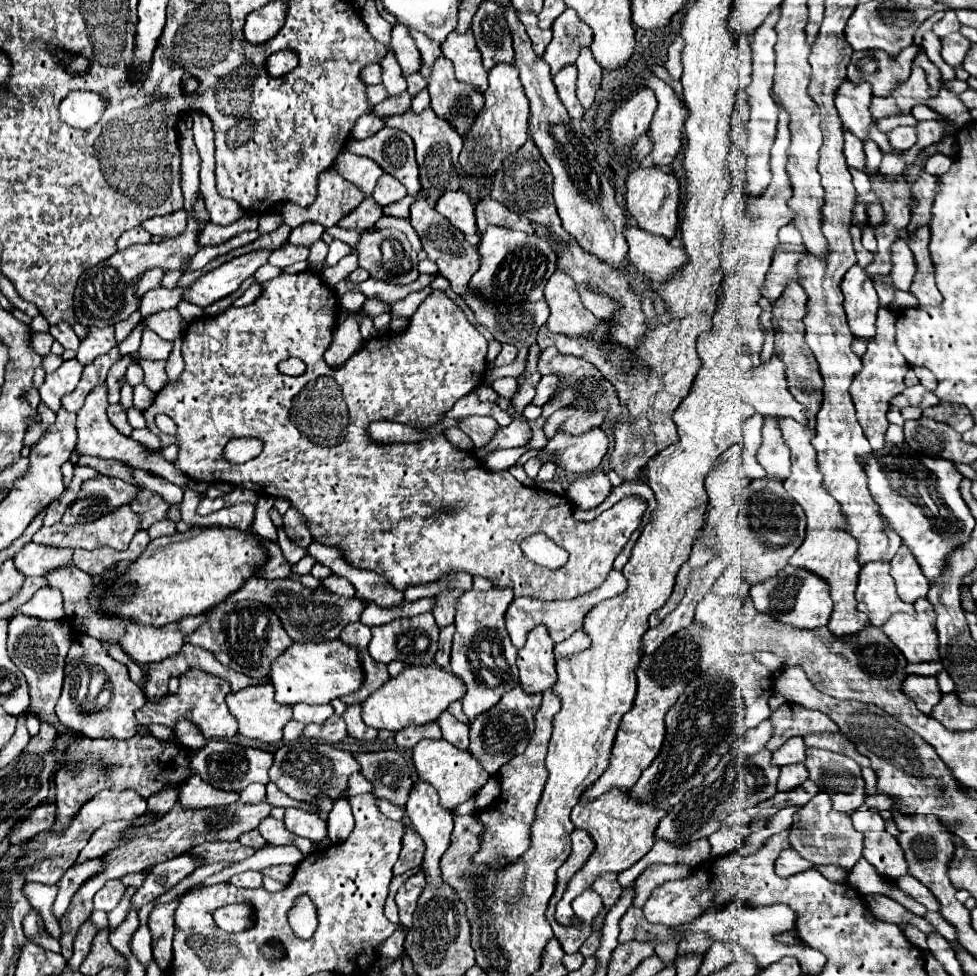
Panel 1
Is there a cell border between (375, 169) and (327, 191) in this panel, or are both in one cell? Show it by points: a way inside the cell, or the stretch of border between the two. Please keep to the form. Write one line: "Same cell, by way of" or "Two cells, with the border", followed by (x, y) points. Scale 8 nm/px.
Two cells, with the border (333, 167), (342, 177), (344, 177), (344, 179), (346, 179), (347, 182), (357, 185), (367, 196)

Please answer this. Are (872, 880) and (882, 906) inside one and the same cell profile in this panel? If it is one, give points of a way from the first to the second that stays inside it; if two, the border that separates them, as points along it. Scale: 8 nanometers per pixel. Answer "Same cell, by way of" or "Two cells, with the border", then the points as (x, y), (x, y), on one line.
Two cells, with the border (863, 896), (880, 894), (894, 899), (894, 901), (903, 905), (914, 915), (924, 916)

